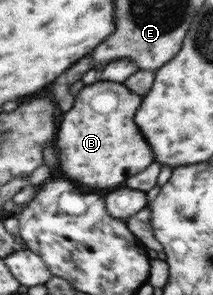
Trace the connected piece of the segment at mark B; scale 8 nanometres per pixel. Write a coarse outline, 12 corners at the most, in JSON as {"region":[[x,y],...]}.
{"region":[[98,79],[57,133],[69,179],[109,189],[153,161],[141,97]]}

